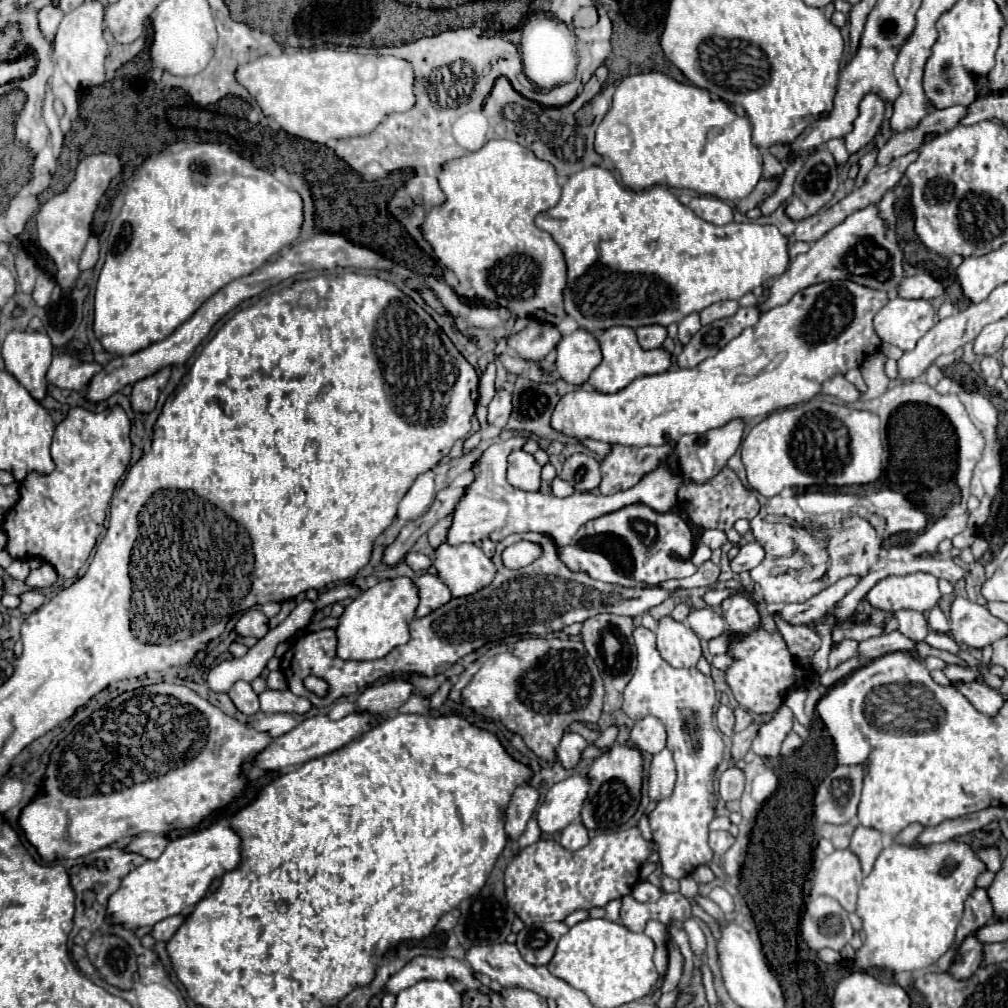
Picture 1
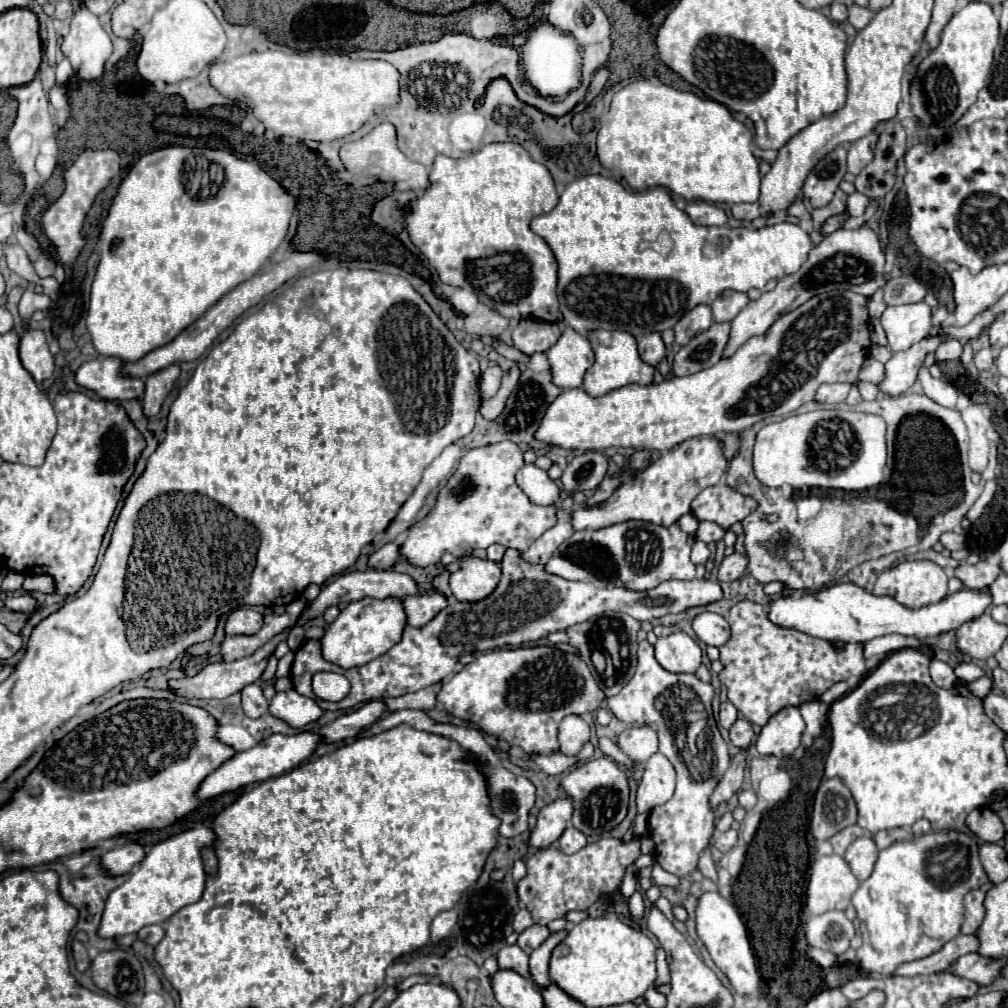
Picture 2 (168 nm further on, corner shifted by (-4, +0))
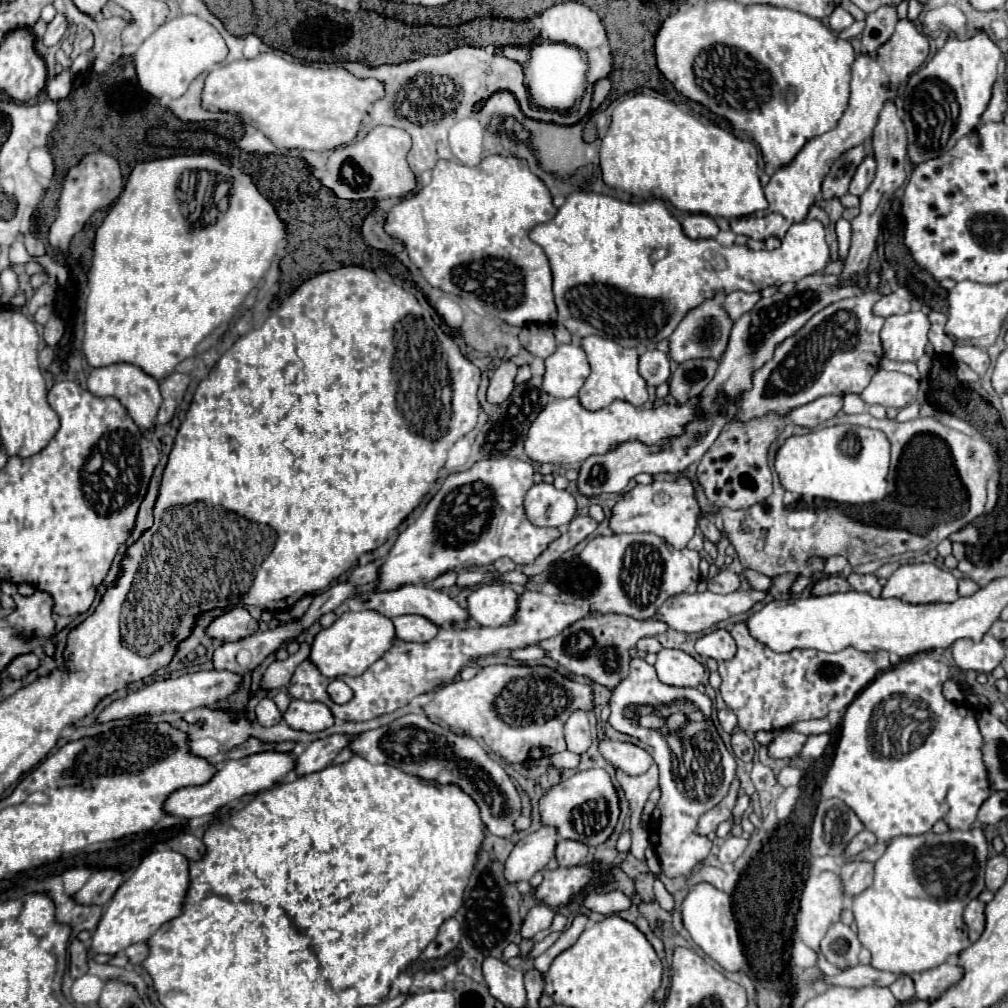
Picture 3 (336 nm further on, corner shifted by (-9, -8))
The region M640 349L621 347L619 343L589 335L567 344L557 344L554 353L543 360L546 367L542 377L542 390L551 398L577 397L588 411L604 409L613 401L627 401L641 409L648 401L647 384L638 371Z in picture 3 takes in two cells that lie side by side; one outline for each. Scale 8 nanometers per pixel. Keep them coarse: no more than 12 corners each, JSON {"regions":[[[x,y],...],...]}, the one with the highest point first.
{"regions":[[[597,335],[578,342],[591,370],[577,396],[588,411],[643,408],[640,349]],[[578,340],[542,362],[542,390],[577,397],[591,371]]]}

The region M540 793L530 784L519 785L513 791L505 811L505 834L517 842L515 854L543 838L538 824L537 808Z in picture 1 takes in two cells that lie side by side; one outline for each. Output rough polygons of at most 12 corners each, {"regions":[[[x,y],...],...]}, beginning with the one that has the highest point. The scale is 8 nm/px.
{"regions":[[[532,785],[514,789],[505,811],[504,830],[519,840],[536,815],[540,793]],[[537,815],[527,822],[515,854],[543,838]]]}

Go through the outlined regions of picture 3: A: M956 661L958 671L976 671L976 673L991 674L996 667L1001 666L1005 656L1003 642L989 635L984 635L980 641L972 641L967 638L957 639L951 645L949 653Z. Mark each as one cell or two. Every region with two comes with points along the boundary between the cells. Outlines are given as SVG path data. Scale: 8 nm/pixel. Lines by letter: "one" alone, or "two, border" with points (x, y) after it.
A: one

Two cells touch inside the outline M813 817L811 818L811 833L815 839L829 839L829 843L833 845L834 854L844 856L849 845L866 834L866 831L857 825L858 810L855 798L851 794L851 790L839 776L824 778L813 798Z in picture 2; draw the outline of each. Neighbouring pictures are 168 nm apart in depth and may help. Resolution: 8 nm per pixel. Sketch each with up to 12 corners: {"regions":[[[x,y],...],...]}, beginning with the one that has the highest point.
{"regions":[[[824,778],[813,798],[811,833],[829,839],[858,822],[851,790]],[[857,824],[829,838],[833,853],[844,856],[866,831]]]}

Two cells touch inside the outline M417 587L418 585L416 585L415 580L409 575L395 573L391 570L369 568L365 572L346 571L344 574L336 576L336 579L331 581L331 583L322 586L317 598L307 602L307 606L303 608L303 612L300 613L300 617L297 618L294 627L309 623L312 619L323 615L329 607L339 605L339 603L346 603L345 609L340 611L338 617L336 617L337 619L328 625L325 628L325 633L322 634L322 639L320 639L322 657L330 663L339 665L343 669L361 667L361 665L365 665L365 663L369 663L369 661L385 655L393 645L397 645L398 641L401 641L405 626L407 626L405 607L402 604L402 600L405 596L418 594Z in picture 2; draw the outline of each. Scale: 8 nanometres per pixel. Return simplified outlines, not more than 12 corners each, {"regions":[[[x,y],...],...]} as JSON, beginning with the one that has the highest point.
{"regions":[[[346,571],[307,602],[294,627],[339,603],[418,594],[407,574]],[[402,599],[352,601],[325,628],[322,657],[361,667],[401,641]]]}

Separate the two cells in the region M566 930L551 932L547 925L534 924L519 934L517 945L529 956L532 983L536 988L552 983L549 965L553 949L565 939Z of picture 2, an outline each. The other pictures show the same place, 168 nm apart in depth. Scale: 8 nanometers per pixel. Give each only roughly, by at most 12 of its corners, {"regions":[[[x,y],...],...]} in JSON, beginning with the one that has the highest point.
{"regions":[[[534,924],[519,934],[517,945],[528,956],[552,935],[547,925]],[[566,930],[552,932],[529,956],[536,988],[552,983],[549,965],[553,949]]]}

